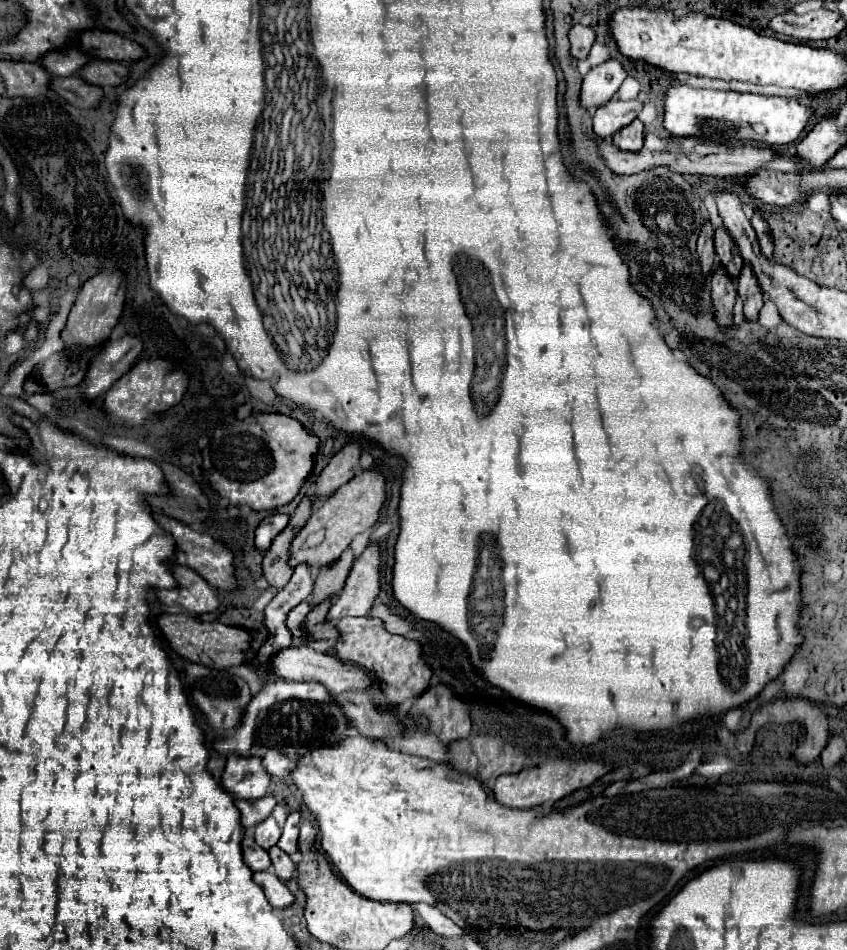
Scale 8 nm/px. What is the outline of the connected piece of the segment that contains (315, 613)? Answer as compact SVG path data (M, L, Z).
M325 599L319 605L315 605L313 611L307 615L307 621L305 621L303 629L309 633L309 637L313 641L319 641L319 639L337 639L339 637L339 633L335 629L335 623L327 621L329 607L331 607L331 599Z

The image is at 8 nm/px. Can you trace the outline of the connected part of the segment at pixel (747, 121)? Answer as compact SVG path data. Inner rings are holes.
M669 85L663 93L663 111L663 127L671 137L697 137L725 145L755 141L771 147L793 143L813 117L813 109L797 99L721 89L693 89L687 85Z

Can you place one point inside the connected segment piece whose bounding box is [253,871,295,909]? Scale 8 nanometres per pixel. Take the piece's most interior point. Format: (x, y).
(277, 893)

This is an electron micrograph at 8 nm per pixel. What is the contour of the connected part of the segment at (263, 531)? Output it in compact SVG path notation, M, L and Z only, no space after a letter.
M275 513L275 515L265 517L255 531L255 547L257 549L269 549L273 537L277 537L287 527L287 523L289 523L289 515Z

